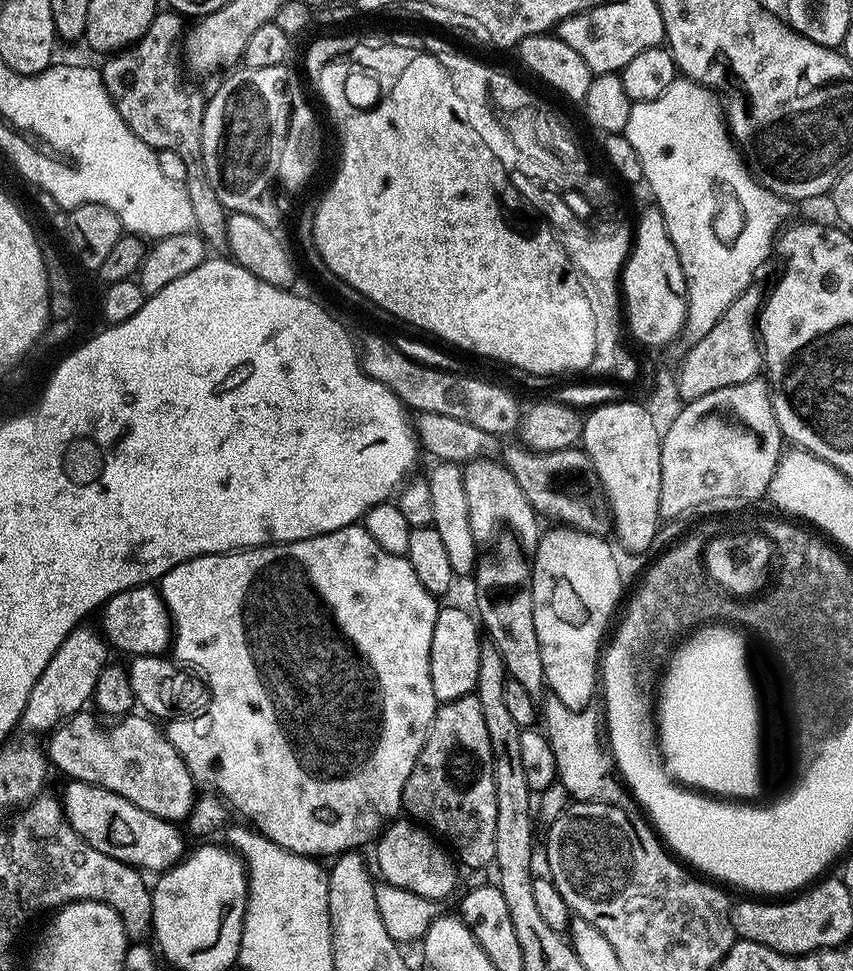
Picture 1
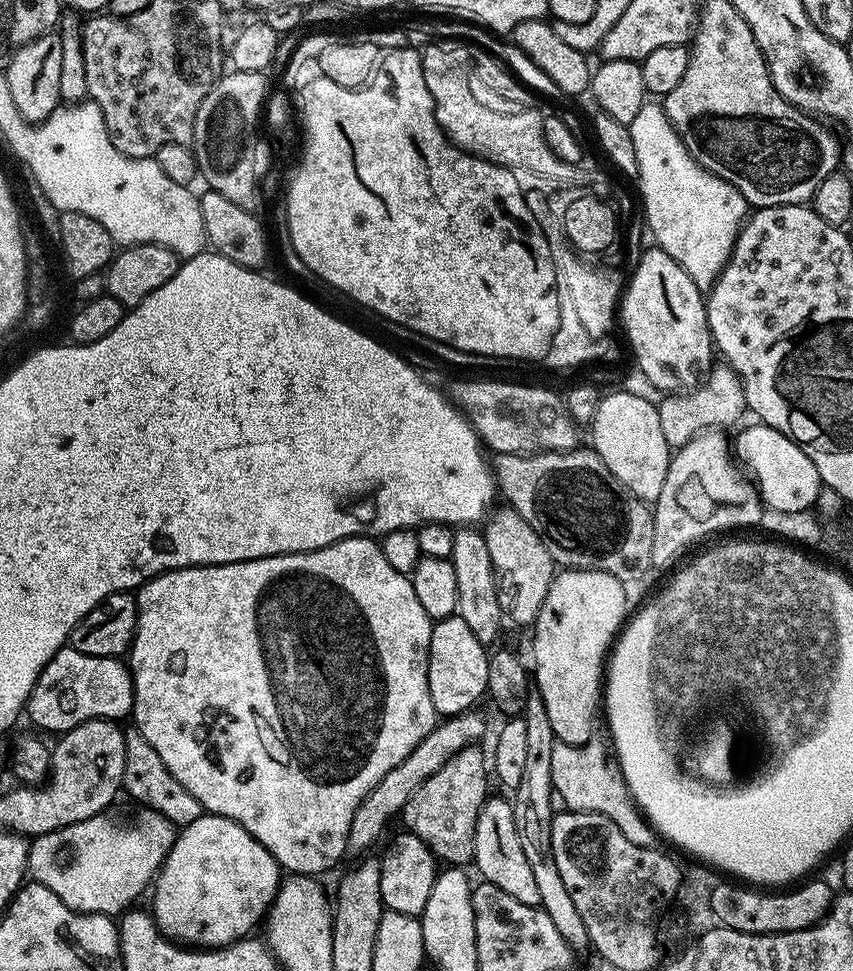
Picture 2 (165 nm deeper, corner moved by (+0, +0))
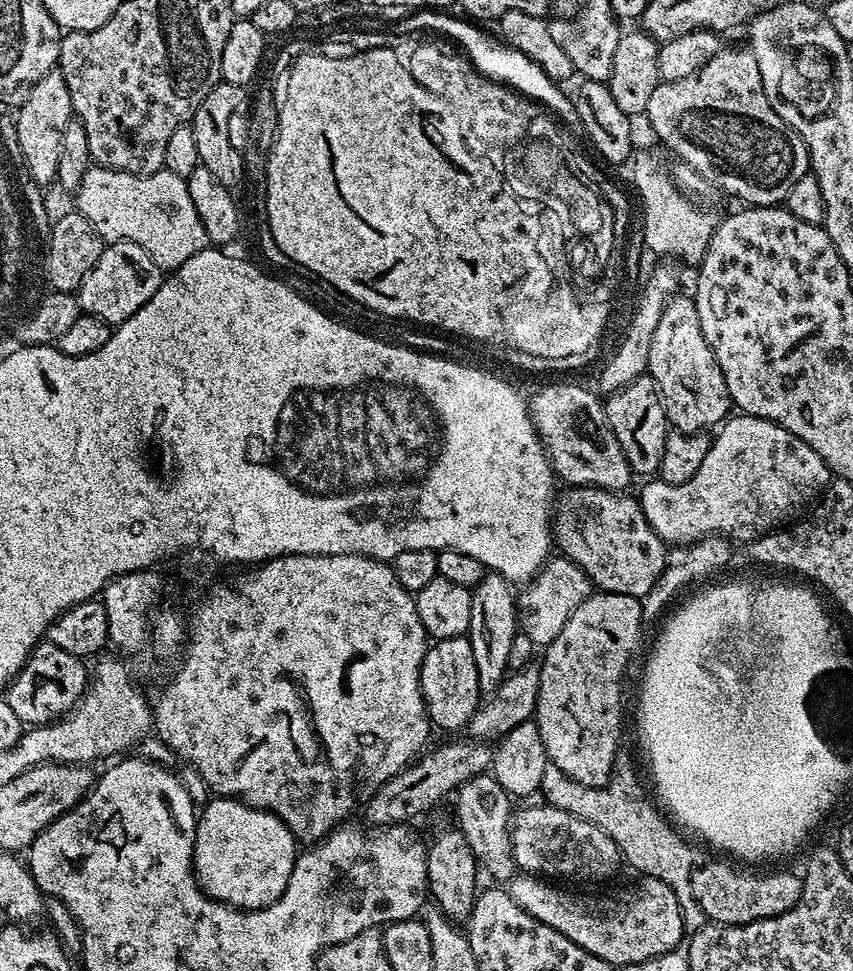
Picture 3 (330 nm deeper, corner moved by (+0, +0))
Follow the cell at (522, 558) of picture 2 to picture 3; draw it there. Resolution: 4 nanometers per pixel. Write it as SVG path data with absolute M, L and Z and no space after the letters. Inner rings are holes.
M556 554L546 561L540 573L529 580L521 592L524 593L518 596L519 631L528 635L535 646L547 646L554 642L554 638L558 638L558 634L562 634L562 626L566 626L576 607L586 597L593 595L594 585L573 560L563 554Z

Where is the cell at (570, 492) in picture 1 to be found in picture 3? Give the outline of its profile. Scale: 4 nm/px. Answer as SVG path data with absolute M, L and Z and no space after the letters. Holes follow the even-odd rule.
M572 486L564 491L568 492L561 496L559 493L550 517L555 547L569 560L573 560L597 589L643 598L664 572L668 552L664 541L650 526L650 522L646 522L639 499L632 497L631 500L628 494L608 492L605 488L591 486Z

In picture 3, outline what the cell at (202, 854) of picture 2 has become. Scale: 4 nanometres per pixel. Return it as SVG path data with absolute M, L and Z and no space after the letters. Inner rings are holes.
M212 798L199 813L192 870L212 900L245 910L270 906L286 890L297 855L296 835L273 812L249 808L239 798Z

